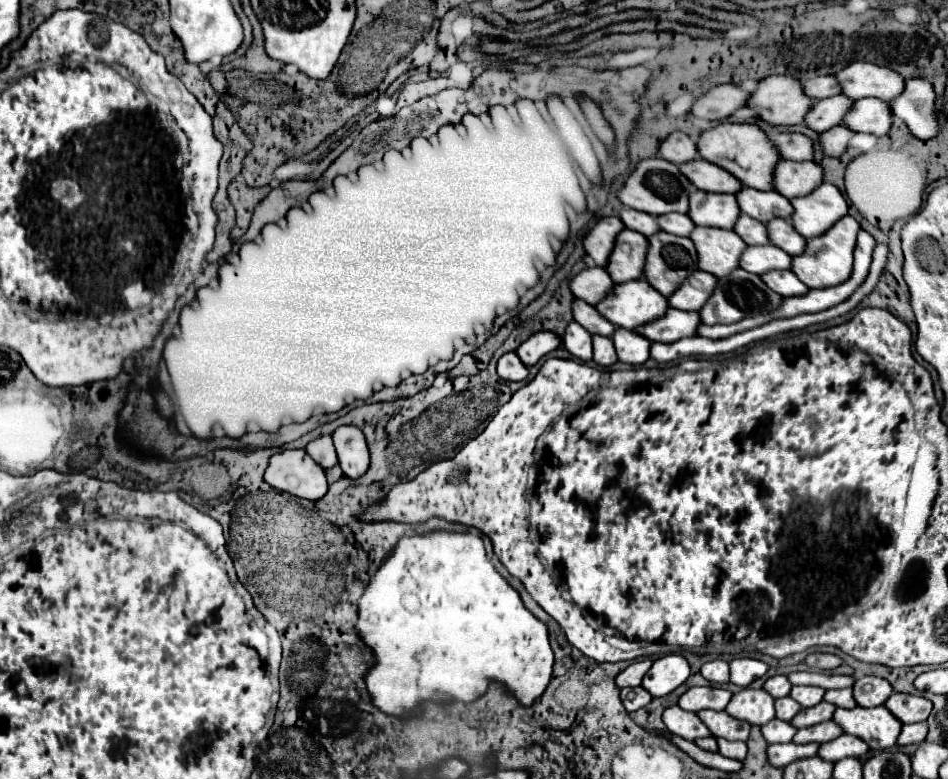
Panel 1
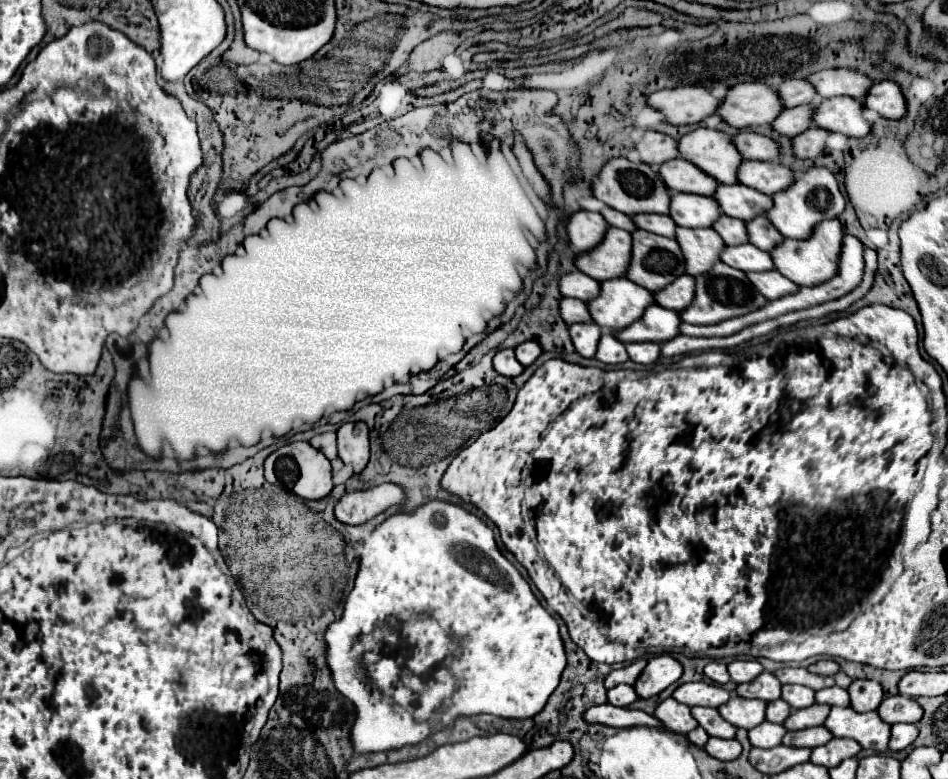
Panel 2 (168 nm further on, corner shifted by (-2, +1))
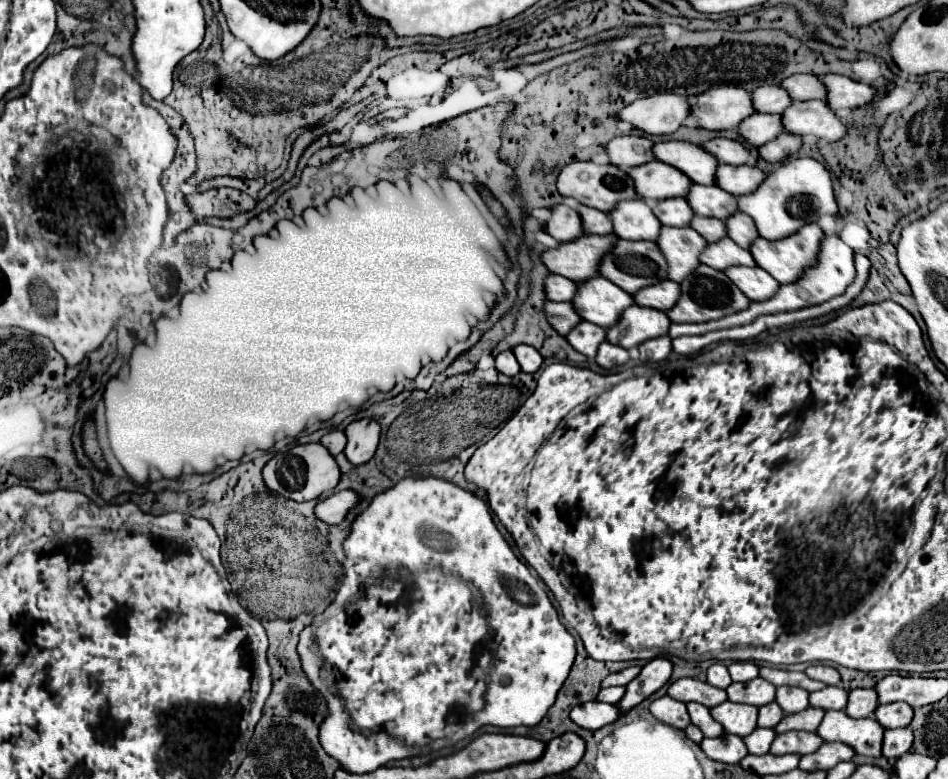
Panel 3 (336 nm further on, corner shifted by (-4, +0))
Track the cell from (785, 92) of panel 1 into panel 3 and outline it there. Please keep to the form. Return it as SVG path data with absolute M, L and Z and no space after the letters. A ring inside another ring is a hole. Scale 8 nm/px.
M713 87L697 95L691 117L697 117L701 129L721 131L735 129L753 111L751 95L741 87Z

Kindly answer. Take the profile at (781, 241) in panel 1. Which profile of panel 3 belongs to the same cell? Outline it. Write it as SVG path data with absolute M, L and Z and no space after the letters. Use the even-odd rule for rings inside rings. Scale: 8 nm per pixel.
M735 211L735 215L731 215L731 219L727 219L727 235L743 249L749 249L753 239L759 237L759 233L753 225L753 219L741 211Z

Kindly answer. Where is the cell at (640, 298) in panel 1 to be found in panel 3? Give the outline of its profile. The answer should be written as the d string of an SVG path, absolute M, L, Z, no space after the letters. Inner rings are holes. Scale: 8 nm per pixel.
M595 275L579 283L579 291L575 291L571 303L583 321L609 329L619 321L621 313L633 305L633 297L611 281Z

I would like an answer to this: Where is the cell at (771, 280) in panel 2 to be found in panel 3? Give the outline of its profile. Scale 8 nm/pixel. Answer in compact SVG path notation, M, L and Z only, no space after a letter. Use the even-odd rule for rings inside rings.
M727 267L723 273L751 301L765 301L779 289L779 283L775 283L775 279L771 279L771 275L759 267Z

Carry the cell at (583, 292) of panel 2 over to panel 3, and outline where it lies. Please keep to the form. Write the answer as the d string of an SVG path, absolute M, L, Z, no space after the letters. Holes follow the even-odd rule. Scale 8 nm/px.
M547 275L543 281L543 289L547 301L571 301L577 291L577 283L561 275Z

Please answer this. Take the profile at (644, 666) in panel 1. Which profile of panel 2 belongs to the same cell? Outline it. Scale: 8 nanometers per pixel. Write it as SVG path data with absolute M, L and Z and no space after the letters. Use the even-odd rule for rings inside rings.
M635 660L635 662L631 662L629 666L625 666L625 668L619 668L619 670L613 670L607 678L605 678L605 688L613 688L613 686L617 686L617 684L635 684L635 680L639 678L639 674L641 674L641 670L645 668L645 664L647 664L647 660Z

